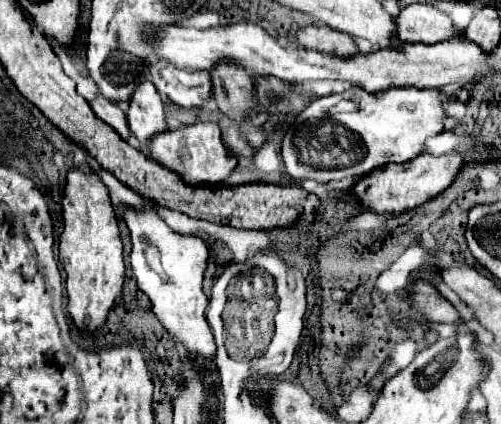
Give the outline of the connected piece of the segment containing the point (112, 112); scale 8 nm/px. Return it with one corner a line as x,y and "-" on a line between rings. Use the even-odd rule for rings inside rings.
96,98
90,102
90,108
94,110
94,114
98,114
98,118
102,118
102,122
106,122
110,128
114,128
124,140
130,138
126,114
114,102
110,102
106,98

